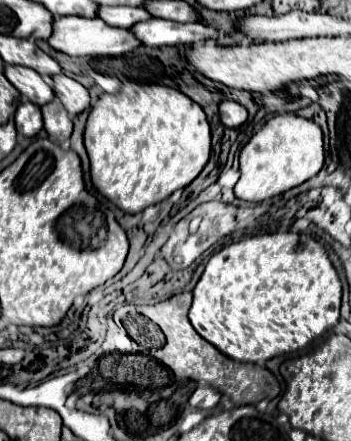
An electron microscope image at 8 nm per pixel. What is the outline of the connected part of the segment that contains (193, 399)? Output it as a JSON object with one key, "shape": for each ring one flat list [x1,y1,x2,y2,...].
{"shape":[[198,382,193,395,190,396,188,404,193,408,199,408,199,410,211,410,217,406,221,394,211,388,208,384]]}

